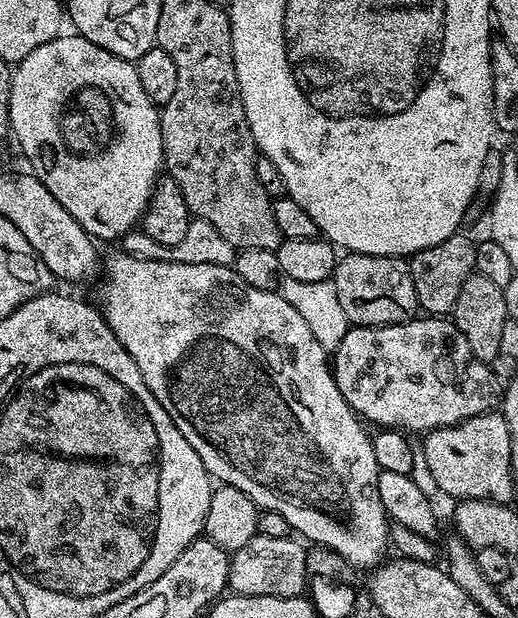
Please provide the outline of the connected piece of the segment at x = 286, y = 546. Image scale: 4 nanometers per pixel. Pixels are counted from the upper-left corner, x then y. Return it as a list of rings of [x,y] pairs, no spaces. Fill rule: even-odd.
[[[256,535],[245,543],[245,547],[234,550],[230,554],[231,566],[227,584],[232,594],[240,597],[301,597],[304,596],[309,576],[306,569],[306,555],[308,550],[298,545],[298,540],[286,537],[285,539],[269,539]]]

